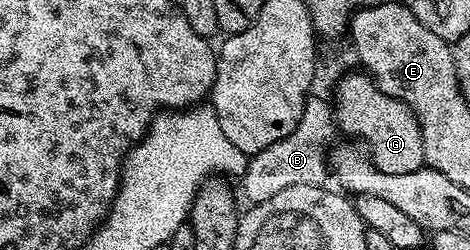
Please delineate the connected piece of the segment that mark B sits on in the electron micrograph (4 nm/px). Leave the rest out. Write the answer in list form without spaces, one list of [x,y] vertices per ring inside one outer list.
[[[317,93],[310,94],[305,101],[304,112],[295,131],[279,142],[272,143],[264,151],[253,154],[247,160],[246,169],[240,179],[247,202],[249,204],[264,202],[287,187],[325,184],[330,173],[326,150],[333,144],[334,133],[337,134],[337,131],[331,102],[318,96]]]

